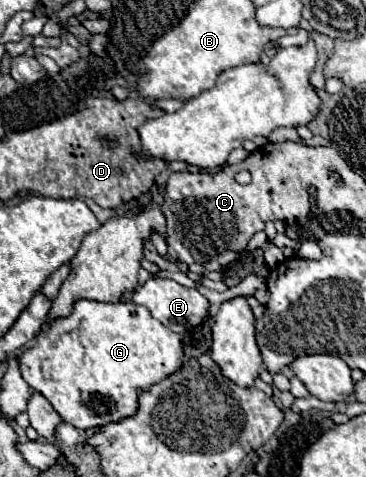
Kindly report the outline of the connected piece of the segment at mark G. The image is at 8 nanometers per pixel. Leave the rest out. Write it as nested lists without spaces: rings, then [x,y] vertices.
[[[86,299],[74,303],[70,317],[56,319],[44,327],[38,339],[20,351],[18,359],[24,381],[52,403],[62,421],[76,429],[102,427],[134,415],[142,391],[186,365],[186,355],[182,355],[182,337],[154,319],[146,307],[128,301],[100,303]]]

